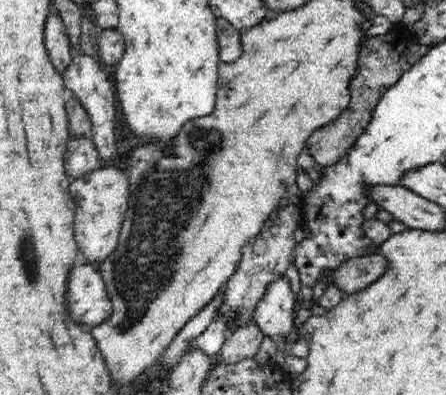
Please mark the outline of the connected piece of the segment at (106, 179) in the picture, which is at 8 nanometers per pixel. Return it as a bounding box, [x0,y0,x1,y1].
[69,166,129,264]

